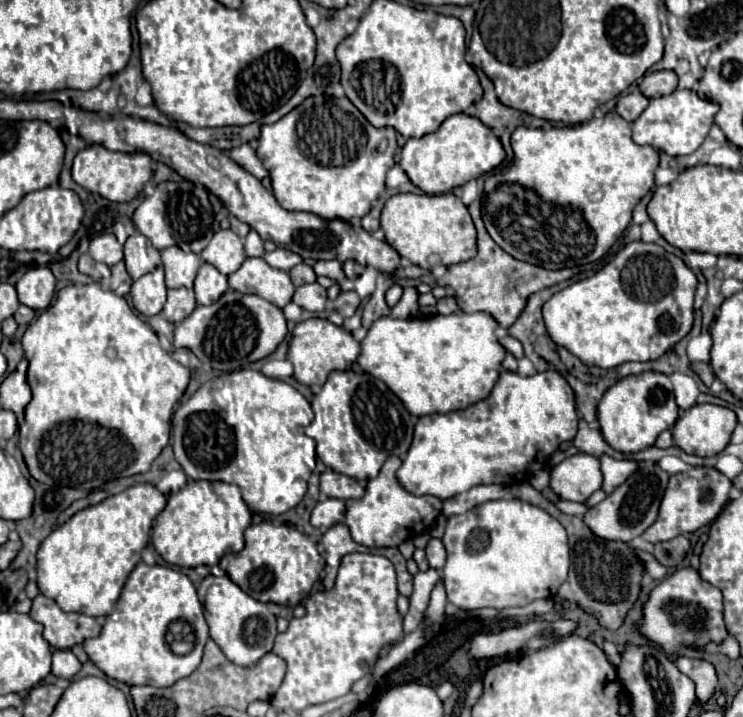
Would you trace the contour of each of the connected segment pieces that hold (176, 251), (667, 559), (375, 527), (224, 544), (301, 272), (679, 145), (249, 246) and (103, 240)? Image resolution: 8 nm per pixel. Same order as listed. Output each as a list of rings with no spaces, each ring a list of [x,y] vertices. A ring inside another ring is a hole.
[[[167,247],[161,251],[161,259],[165,265],[165,283],[169,289],[177,287],[193,289],[195,275],[203,263],[199,255],[185,253],[179,247]]]
[[[679,535],[679,537],[675,537],[675,539],[655,543],[653,555],[655,555],[655,559],[657,559],[661,565],[673,569],[673,567],[681,565],[681,561],[683,561],[685,555],[689,553],[689,549],[691,549],[689,539],[683,537],[683,535]]]
[[[391,455],[379,475],[375,479],[369,479],[365,487],[365,495],[361,499],[349,499],[347,503],[347,515],[345,515],[345,525],[351,531],[353,541],[365,545],[365,547],[397,547],[399,543],[413,539],[419,533],[425,533],[431,529],[433,521],[441,515],[441,499],[431,497],[431,495],[413,495],[405,491],[397,477],[395,471],[399,469],[401,459],[397,455]]]
[[[189,481],[181,491],[167,499],[167,507],[153,523],[151,541],[155,551],[177,567],[217,565],[227,553],[243,547],[243,531],[251,525],[251,511],[241,497],[241,489],[221,481]]]
[[[301,263],[301,265],[297,265],[297,267],[293,267],[293,269],[289,271],[289,277],[291,277],[293,285],[299,287],[299,285],[305,285],[305,283],[313,283],[317,275],[315,275],[315,271],[313,271],[309,265]]]
[[[677,89],[669,95],[655,97],[649,101],[649,107],[641,113],[637,121],[633,121],[633,141],[637,145],[651,145],[655,149],[661,149],[671,157],[691,155],[705,141],[717,111],[719,111],[717,103],[699,99],[697,93],[693,91]]]
[[[251,229],[249,235],[245,237],[245,251],[247,251],[249,257],[261,257],[261,255],[265,253],[265,249],[263,249],[263,241],[261,241],[259,233],[253,231],[253,229]]]
[[[99,235],[91,241],[89,255],[95,261],[101,261],[101,263],[113,267],[115,263],[119,263],[123,259],[123,245],[119,245],[115,235]]]

